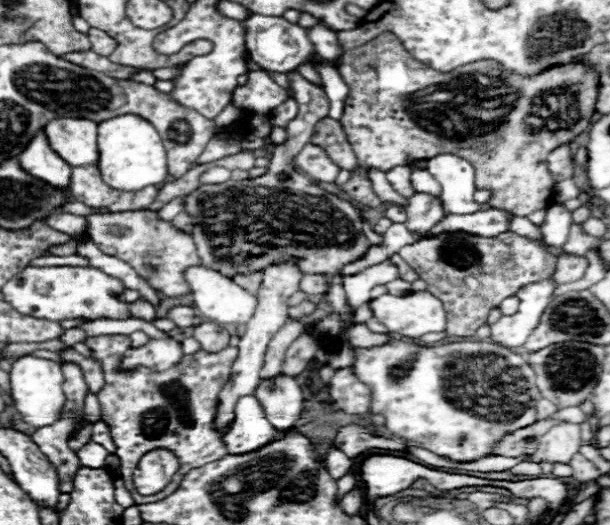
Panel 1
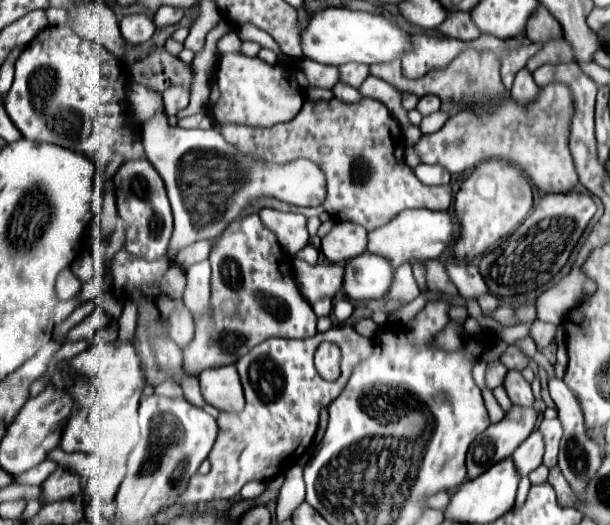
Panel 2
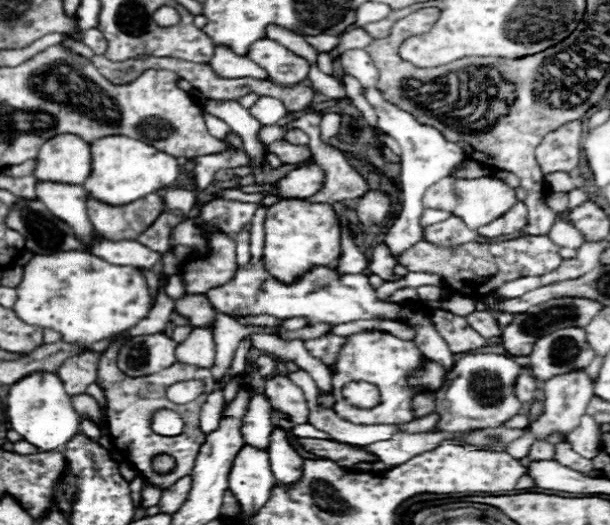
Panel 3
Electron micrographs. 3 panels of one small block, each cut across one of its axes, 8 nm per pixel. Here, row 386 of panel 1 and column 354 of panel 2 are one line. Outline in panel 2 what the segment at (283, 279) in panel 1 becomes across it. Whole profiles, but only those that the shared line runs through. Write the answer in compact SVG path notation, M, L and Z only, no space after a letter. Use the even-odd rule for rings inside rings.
M336 222L332 230L322 238L322 252L330 262L344 264L366 250L366 228L350 222Z

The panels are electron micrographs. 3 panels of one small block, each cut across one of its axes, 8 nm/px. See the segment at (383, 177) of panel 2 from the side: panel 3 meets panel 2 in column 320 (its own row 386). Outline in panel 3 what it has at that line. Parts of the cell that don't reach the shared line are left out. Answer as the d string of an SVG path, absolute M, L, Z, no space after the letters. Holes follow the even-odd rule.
M122 338L122 340L116 340L112 342L106 352L100 356L100 362L98 362L98 384L100 388L104 390L104 396L106 396L106 414L108 414L108 430L110 430L110 440L112 440L112 446L124 456L124 460L128 464L132 464L132 468L136 468L138 476L144 480L144 482L150 482L150 484L156 484L158 488L166 490L170 488L172 484L176 484L182 476L188 476L194 468L194 460L196 460L196 454L200 450L200 446L204 444L204 432L200 430L200 420L198 420L198 412L202 408L202 404L206 402L206 392L200 394L196 400L188 402L188 404L174 404L166 398L166 390L168 386L172 386L174 382L184 382L184 380L202 380L204 386L208 386L214 378L210 374L208 368L200 368L200 366L192 366L192 364L182 364L182 362L176 362L174 366L166 368L164 372L158 372L158 374L152 374L152 376L142 376L142 378L128 378L124 376L118 368L116 368L116 356L118 356L118 350L120 346L126 342L128 338ZM162 408L168 408L168 410L176 410L182 420L184 420L184 430L182 434L178 436L160 436L160 434L154 434L152 430L152 414L156 410L162 410ZM156 454L170 454L176 458L176 467L168 474L161 475L156 474L152 468L150 468L150 458L154 458Z

